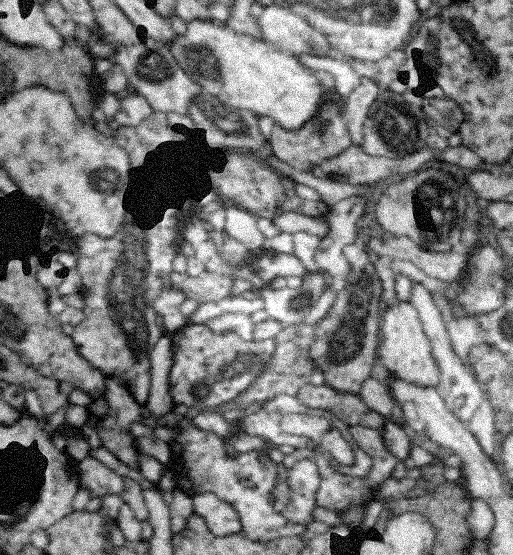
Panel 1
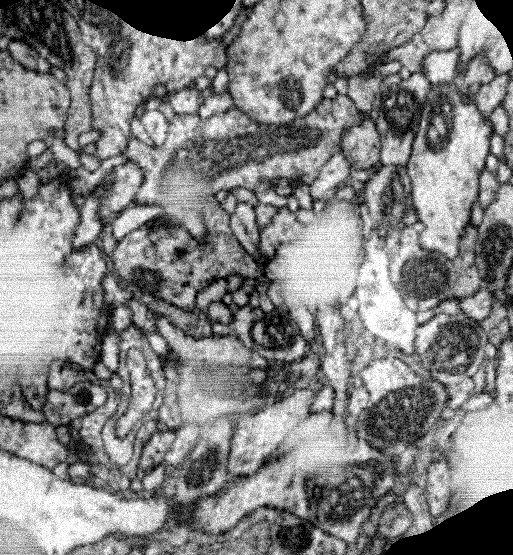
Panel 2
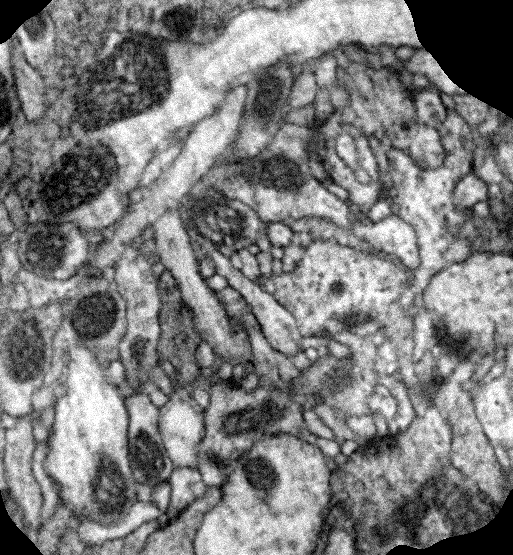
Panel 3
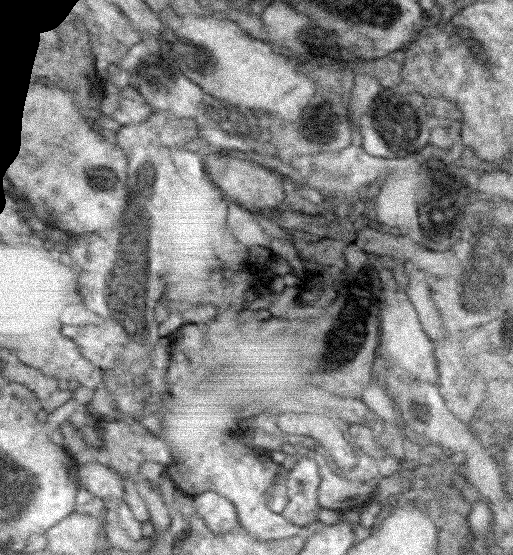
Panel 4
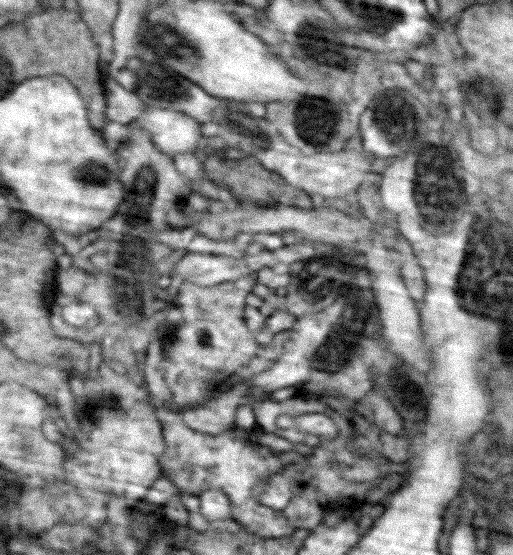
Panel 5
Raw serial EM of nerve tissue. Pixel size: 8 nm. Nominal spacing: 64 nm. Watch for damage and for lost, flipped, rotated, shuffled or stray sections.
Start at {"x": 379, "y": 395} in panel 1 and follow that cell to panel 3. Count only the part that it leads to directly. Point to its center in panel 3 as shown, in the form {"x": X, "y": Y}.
{"x": 304, "y": 86}

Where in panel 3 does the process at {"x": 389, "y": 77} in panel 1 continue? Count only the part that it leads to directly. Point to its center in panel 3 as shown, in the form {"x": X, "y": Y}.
{"x": 10, "y": 263}

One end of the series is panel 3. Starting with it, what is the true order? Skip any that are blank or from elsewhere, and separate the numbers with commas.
3, 5, 2, 4, 1

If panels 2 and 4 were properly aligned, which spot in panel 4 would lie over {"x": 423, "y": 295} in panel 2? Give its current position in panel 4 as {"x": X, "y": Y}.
{"x": 335, "y": 130}

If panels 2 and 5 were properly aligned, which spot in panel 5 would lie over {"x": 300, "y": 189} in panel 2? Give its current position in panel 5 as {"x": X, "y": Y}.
{"x": 191, "y": 204}

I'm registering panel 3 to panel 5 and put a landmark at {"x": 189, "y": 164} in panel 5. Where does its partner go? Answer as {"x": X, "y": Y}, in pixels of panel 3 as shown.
{"x": 198, "y": 396}

